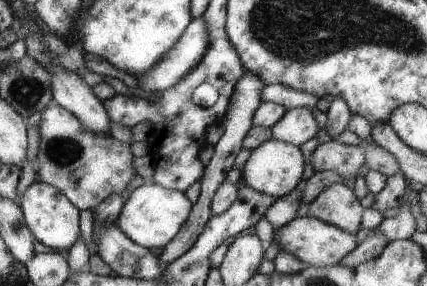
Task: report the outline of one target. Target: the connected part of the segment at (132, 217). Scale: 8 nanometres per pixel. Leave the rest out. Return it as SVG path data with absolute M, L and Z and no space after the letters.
M143 184L135 188L122 205L116 226L134 244L144 248L163 248L163 246L182 228L184 220L192 208L183 192L162 188L157 184Z

